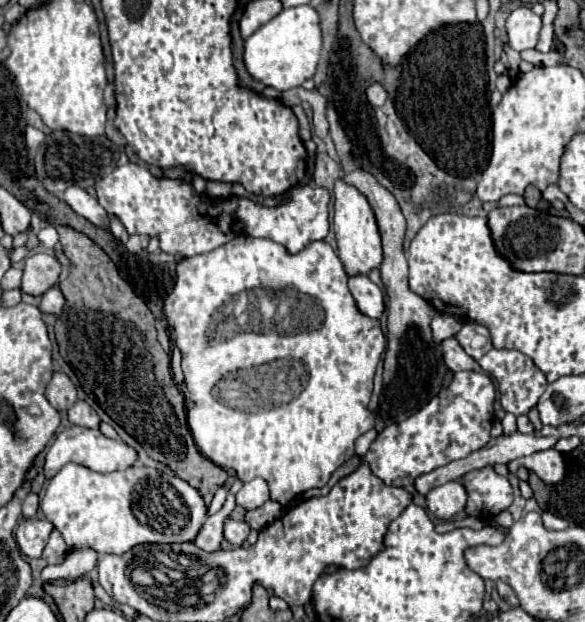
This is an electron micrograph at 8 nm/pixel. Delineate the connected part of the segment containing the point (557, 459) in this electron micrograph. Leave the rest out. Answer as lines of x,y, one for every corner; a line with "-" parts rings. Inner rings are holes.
557,449
539,451
539,453
533,453
529,457
521,457
517,461
521,465
525,465
529,471
533,471
547,485
559,483
563,479
563,475
565,475
563,457
561,457
561,453

